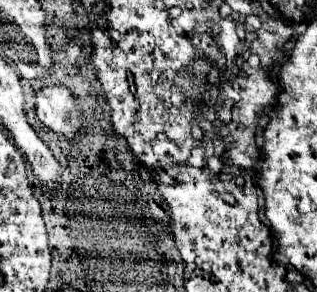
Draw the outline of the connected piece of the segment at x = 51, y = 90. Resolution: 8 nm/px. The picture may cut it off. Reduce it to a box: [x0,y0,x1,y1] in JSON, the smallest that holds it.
[34,85,82,139]

